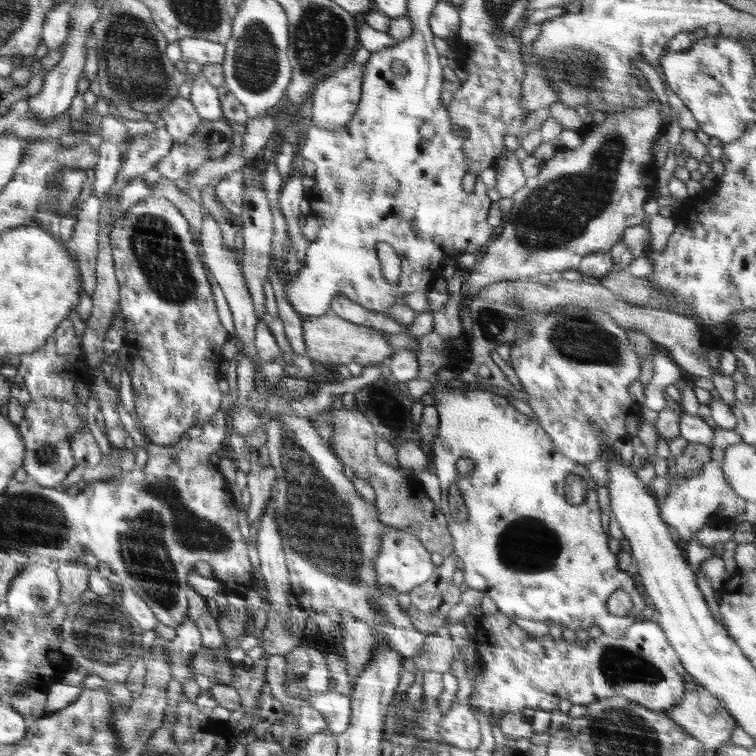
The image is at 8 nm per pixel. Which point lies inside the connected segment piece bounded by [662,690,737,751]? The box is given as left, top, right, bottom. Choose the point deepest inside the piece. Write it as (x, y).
(703, 717)

